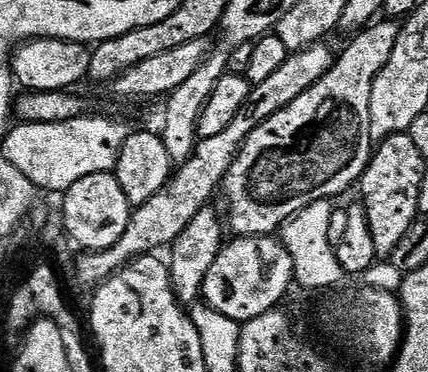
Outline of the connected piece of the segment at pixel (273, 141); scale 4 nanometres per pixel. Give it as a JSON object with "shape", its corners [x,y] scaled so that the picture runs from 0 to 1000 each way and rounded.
{"shape":[[[888,51],[876,62],[839,81],[820,102],[822,110],[804,132],[804,145],[787,151],[776,167],[776,188],[755,207],[734,234],[724,234],[706,255],[696,255],[696,266],[687,266],[687,277],[678,277],[678,288],[668,288],[659,298],[650,298],[640,309],[631,309],[631,320],[621,320],[603,339],[591,358],[570,379],[570,392],[561,401],[561,414],[547,427],[547,438],[537,449],[537,460],[523,476],[519,500],[519,530],[523,519],[523,540],[533,548],[533,583],[528,573],[528,605],[535,618],[544,616],[551,637],[624,637],[643,629],[645,613],[661,594],[699,586],[710,559],[724,556],[738,538],[785,535],[792,519],[804,519],[813,505],[829,500],[839,489],[841,473],[855,460],[855,449],[869,433],[874,409],[874,371],[869,366],[869,344],[864,341],[864,245],[874,234],[874,212],[893,191],[893,180],[902,180],[902,169],[911,169],[911,148],[921,137],[921,116],[930,116],[930,94],[935,91],[935,67],[916,51]]]}

